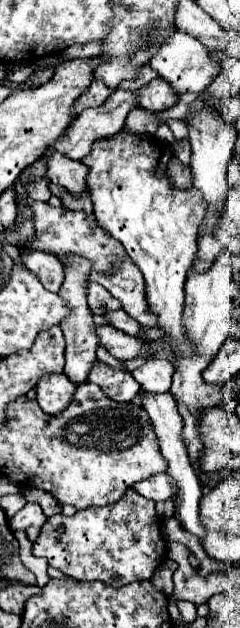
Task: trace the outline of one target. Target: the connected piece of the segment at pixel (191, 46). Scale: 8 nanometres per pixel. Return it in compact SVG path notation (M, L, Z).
M174 32L160 48L158 52L152 56L150 60L150 68L170 84L174 94L198 94L206 88L206 82L210 82L210 78L214 78L214 74L218 72L218 66L214 66L214 58L210 58L210 50L206 46L202 46L196 38L182 34L182 32Z

